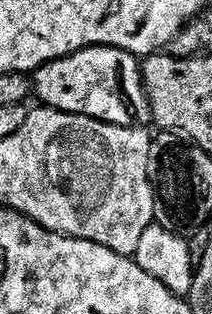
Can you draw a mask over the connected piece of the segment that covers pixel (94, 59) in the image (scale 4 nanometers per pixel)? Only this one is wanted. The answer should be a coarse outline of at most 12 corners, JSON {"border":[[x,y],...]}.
{"border":[[89,46],[31,74],[42,107],[145,128],[138,55]]}

